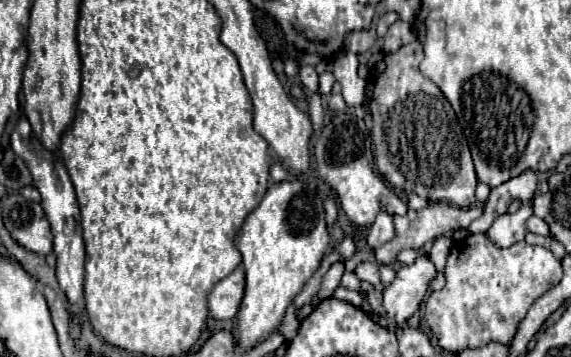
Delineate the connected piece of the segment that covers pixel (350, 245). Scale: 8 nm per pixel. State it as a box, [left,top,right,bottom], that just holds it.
[337,236,357,262]

